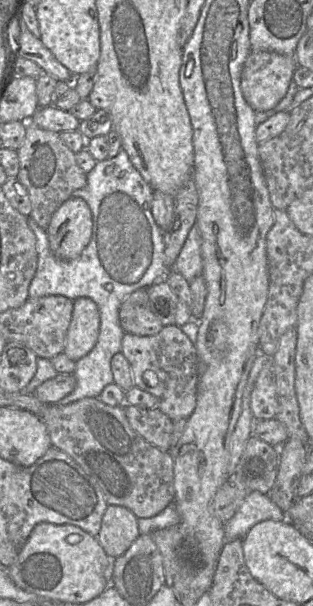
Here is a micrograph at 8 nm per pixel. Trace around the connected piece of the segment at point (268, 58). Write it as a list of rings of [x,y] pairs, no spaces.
[[[251,50],[241,71],[245,100],[256,112],[273,109],[286,95],[296,67],[295,57]]]

